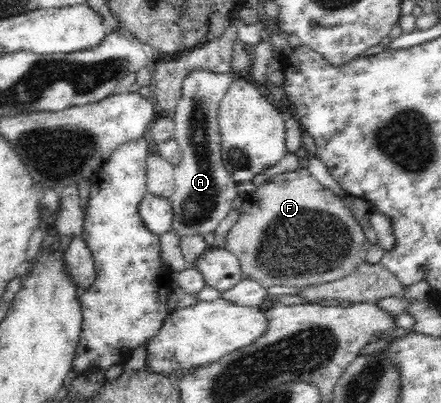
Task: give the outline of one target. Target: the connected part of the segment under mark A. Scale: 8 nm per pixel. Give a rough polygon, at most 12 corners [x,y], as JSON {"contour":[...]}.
{"contour":[[194,70],[172,117],[170,230],[214,232],[241,195],[217,115],[236,78]]}

